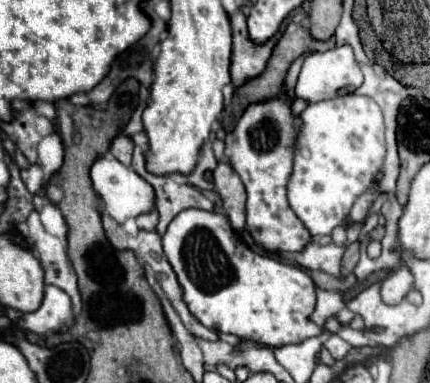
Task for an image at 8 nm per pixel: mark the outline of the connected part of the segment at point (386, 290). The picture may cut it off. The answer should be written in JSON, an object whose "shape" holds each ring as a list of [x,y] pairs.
{"shape":[[[399,265],[381,281],[381,299],[387,305],[399,305],[413,285],[413,273],[407,265]]]}

